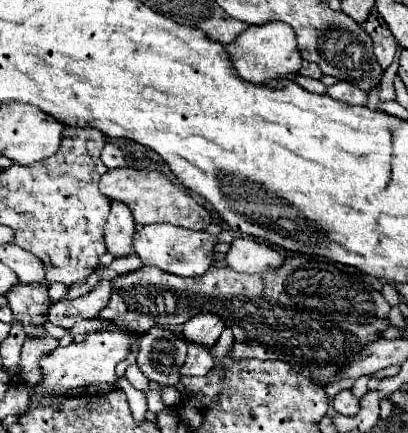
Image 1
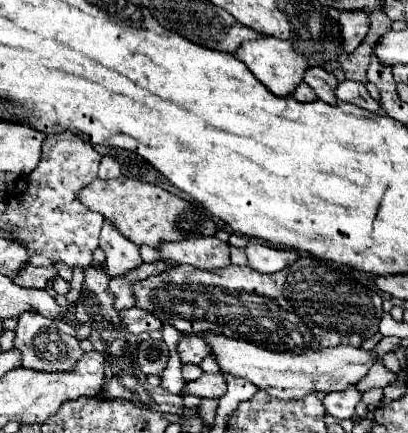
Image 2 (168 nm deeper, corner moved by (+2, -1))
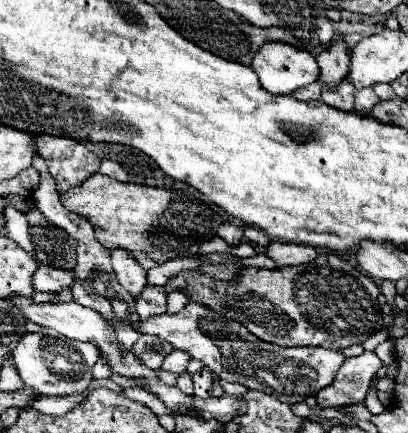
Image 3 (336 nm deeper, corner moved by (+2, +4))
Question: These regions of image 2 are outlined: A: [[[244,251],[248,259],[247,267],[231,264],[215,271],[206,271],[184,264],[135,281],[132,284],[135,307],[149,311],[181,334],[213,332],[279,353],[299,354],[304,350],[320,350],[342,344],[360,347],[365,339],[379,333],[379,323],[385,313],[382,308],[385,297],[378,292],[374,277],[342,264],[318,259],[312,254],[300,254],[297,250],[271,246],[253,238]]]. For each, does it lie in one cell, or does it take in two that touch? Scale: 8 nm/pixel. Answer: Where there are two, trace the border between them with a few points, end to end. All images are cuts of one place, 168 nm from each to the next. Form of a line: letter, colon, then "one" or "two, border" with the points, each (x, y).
A: two, border (300, 254), (284, 268), (271, 273), (260, 272), (247, 266)

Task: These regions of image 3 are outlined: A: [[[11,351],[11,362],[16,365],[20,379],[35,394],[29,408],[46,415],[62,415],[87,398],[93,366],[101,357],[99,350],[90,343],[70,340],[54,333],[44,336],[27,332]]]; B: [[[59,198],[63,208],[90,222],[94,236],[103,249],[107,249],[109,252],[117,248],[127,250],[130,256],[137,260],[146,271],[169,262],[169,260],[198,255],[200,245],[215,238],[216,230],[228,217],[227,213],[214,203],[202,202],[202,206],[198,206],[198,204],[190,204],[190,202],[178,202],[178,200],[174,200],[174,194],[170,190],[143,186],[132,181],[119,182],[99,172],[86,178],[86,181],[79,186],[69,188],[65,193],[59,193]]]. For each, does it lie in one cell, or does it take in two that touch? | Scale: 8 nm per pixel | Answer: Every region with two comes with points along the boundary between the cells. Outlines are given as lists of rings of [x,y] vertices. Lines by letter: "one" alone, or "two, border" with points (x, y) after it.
A: two, border (86, 391), (82, 390), (65, 396), (35, 395)
B: one

